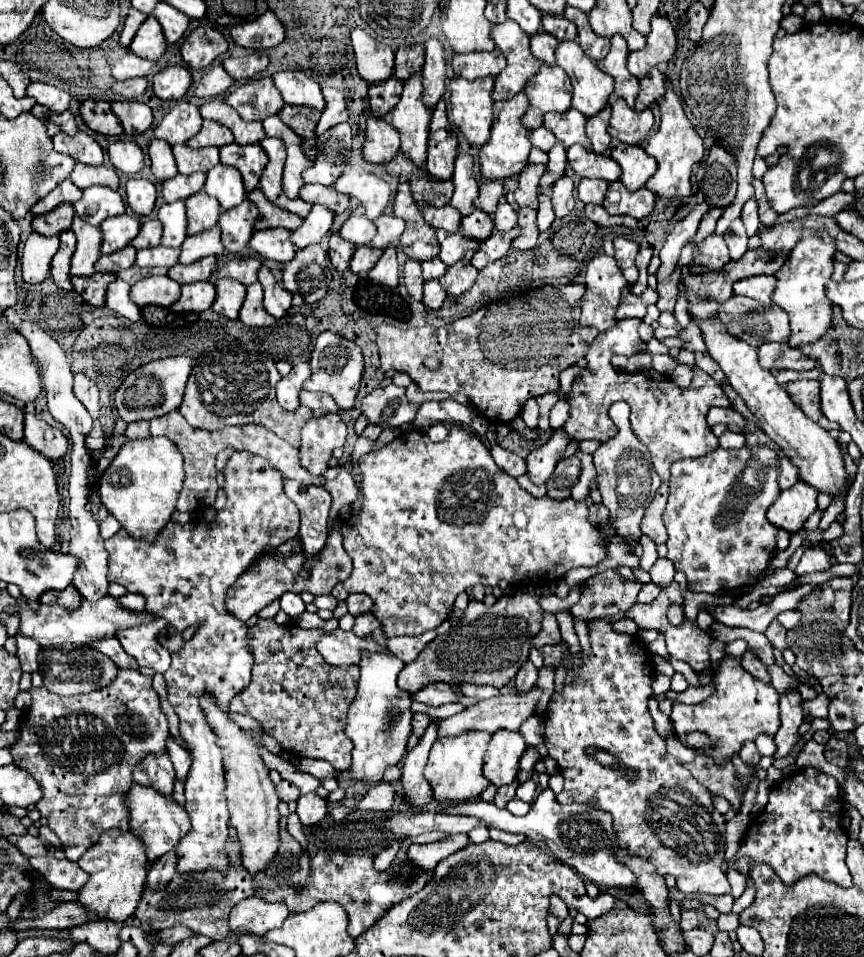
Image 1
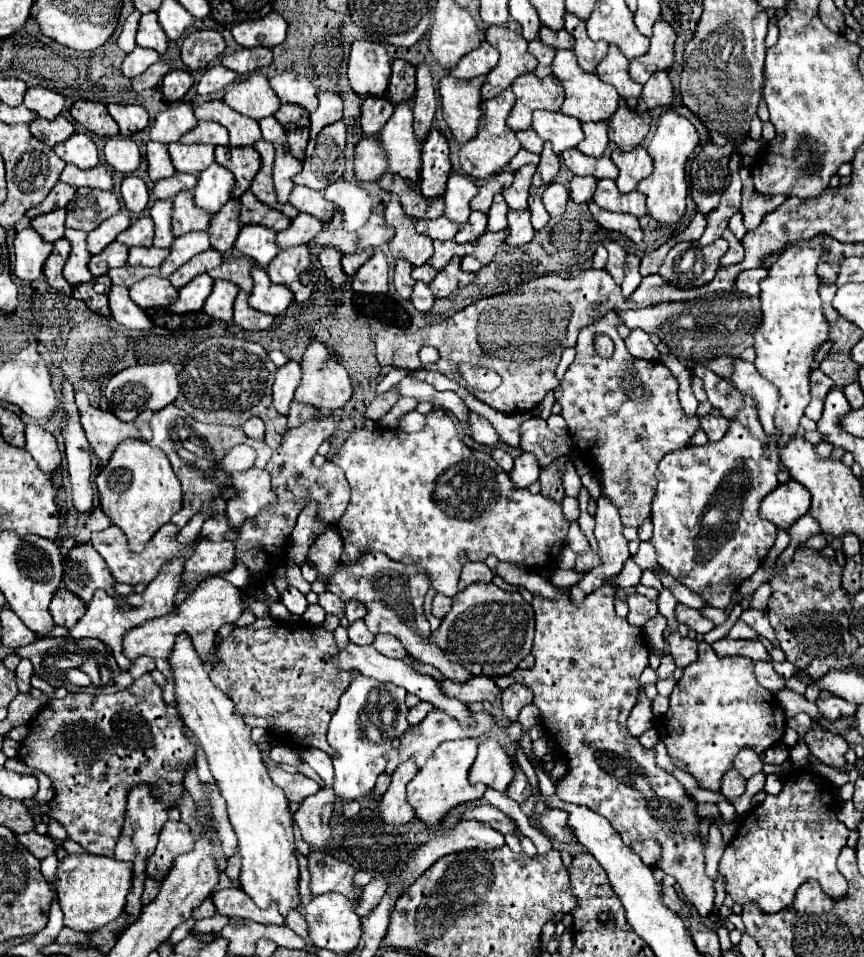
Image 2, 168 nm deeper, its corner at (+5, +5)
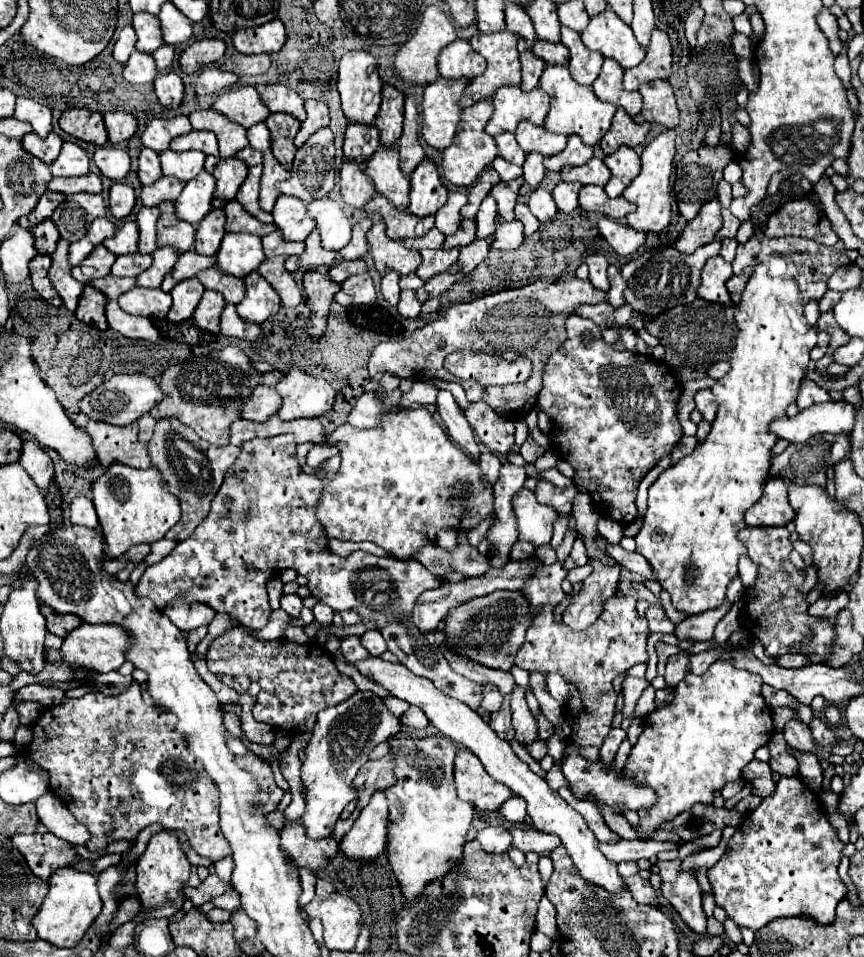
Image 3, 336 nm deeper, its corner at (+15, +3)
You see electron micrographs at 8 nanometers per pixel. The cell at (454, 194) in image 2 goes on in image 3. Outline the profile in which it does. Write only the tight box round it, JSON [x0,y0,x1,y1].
[435,191,467,235]

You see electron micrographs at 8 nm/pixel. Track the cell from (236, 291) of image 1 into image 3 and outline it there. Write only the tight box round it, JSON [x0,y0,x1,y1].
[193,291,225,335]

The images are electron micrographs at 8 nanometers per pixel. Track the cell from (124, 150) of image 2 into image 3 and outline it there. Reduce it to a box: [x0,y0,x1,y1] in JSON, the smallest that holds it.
[93,147,129,181]

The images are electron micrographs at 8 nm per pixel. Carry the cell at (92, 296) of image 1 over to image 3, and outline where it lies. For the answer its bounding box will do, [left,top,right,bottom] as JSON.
[75,287,107,331]

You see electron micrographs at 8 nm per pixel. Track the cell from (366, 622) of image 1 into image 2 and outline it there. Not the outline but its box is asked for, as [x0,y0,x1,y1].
[347,619,375,645]

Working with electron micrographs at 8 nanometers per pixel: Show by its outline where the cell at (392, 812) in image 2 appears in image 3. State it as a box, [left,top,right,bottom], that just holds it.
[339,791,387,861]

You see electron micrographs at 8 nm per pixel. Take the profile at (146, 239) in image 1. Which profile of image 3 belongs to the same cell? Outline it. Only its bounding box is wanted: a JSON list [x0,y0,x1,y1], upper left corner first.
[103,221,139,255]

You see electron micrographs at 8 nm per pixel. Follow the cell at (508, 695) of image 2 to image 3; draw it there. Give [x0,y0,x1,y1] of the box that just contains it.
[491,695,515,743]

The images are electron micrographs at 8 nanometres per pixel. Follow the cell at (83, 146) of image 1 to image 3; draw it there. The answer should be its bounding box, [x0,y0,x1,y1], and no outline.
[51,143,89,177]

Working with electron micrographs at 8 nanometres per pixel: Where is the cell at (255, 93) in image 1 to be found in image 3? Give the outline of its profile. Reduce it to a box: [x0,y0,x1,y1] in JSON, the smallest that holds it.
[213,87,269,129]

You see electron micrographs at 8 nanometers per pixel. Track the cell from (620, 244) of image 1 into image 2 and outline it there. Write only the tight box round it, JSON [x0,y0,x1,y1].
[605,241,625,283]

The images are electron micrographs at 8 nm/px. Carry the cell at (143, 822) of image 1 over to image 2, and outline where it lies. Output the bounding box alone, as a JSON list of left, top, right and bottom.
[147,821,193,879]

